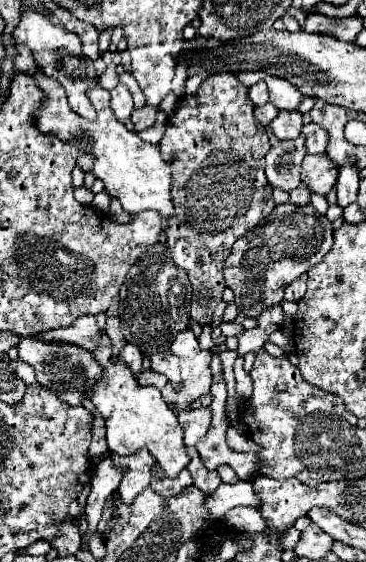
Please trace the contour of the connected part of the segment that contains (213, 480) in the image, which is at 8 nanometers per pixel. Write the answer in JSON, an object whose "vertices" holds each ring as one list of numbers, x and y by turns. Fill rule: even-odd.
{"vertices":[[186,447,188,451,188,457,190,457,190,463,188,463,188,471,192,475,192,481,194,485,204,491,204,493,214,493,216,487,222,483,220,481,220,475,216,471,208,471,204,467,204,463,200,463,200,457,196,455,196,449,194,447]]}

